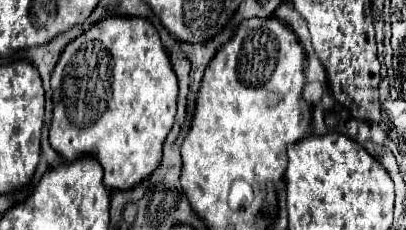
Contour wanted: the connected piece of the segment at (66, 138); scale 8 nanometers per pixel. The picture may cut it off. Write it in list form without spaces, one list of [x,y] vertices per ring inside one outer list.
[[[109,16],[103,22],[97,22],[87,32],[83,32],[81,36],[77,36],[75,40],[71,40],[65,46],[65,50],[63,50],[63,54],[61,54],[53,74],[51,74],[51,88],[55,90],[55,94],[53,94],[53,104],[55,106],[53,106],[53,122],[51,122],[49,142],[65,160],[71,162],[71,160],[75,160],[75,158],[79,158],[83,154],[95,156],[101,162],[101,166],[103,166],[103,172],[105,172],[103,184],[109,190],[129,190],[131,186],[139,184],[143,178],[147,178],[151,174],[151,170],[155,170],[159,166],[161,154],[163,154],[161,152],[163,150],[163,142],[165,142],[165,138],[167,138],[167,134],[169,134],[169,130],[173,128],[173,122],[175,122],[177,78],[175,78],[175,72],[171,70],[171,62],[167,58],[167,52],[165,52],[161,40],[159,40],[159,34],[157,34],[155,26],[151,26],[151,22],[147,22],[145,18],[139,18],[139,16],[131,16],[131,18],[129,16]]]

